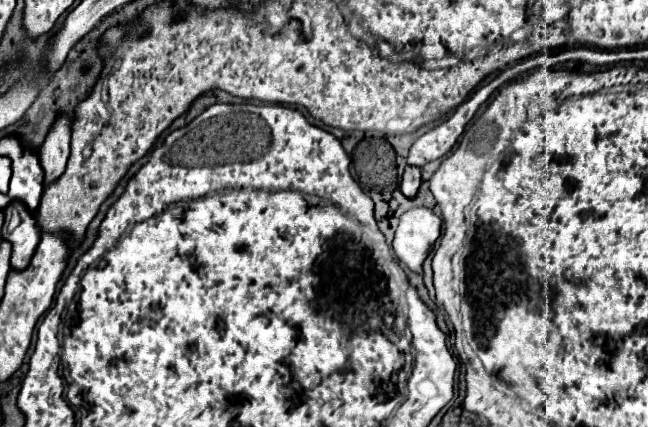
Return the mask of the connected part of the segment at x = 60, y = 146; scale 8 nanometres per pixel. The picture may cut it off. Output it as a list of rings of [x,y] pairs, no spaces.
[[[58,116],[40,150],[40,166],[44,170],[44,184],[56,182],[64,174],[64,164],[70,156],[70,118]]]

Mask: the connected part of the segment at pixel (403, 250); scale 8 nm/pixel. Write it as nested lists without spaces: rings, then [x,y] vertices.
[[[410,208],[408,212],[404,212],[400,216],[400,224],[396,228],[396,236],[394,236],[394,252],[396,256],[414,272],[422,272],[422,262],[426,260],[430,248],[434,246],[436,238],[440,236],[440,226],[442,226],[442,220],[430,210],[430,208]]]

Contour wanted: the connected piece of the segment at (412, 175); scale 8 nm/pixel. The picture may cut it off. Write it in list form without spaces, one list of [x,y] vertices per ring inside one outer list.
[[[408,166],[406,172],[404,172],[404,176],[402,176],[400,190],[402,190],[402,194],[406,198],[414,198],[416,192],[418,192],[418,188],[420,188],[420,168]]]

